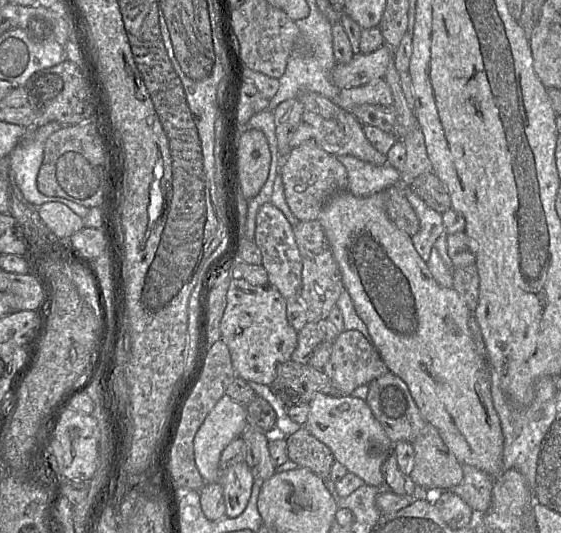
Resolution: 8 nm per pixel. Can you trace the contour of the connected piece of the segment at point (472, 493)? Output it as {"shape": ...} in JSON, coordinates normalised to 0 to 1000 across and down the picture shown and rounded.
{"shape":[[[824,872],[825,901],[811,923],[841,953],[861,964],[873,947],[882,899],[845,874]]]}

